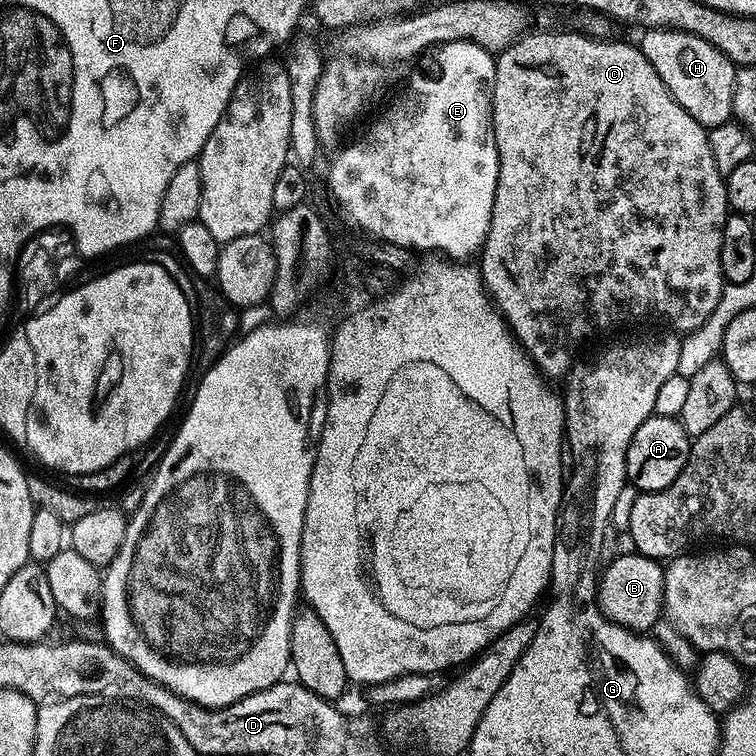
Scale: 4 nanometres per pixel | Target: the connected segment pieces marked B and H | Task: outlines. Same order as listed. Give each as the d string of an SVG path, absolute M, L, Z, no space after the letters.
M639 554L617 556L599 573L596 599L606 619L631 632L651 633L656 620L661 619L664 607L664 568L661 561Z
M649 28L638 40L642 54L658 70L658 78L666 82L666 90L674 94L678 106L706 129L716 128L733 119L734 82L737 65L722 50L689 32L669 28Z

